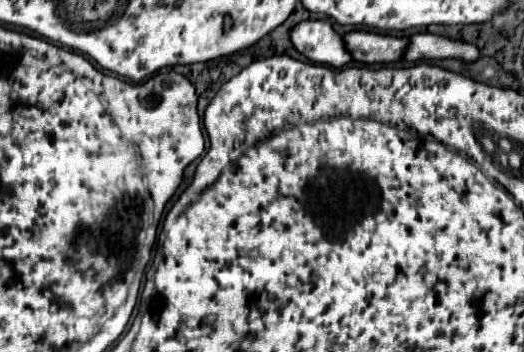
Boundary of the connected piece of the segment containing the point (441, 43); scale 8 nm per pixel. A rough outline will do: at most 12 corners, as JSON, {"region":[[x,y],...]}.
{"region":[[414,34],[404,60],[478,58],[474,44],[434,34]]}

